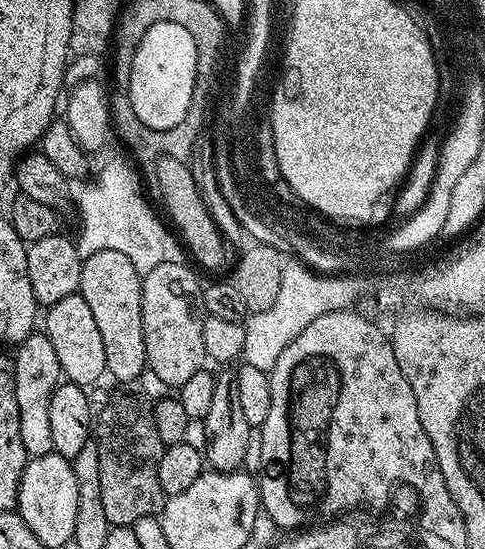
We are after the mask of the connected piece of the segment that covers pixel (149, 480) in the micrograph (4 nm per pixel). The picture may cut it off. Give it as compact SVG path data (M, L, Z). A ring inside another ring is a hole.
M138 394L119 395L116 399L111 399L103 407L103 412L98 412L97 426L94 428L94 442L97 445L97 453L101 457L101 502L105 509L105 517L111 522L112 527L134 527L137 521L141 521L141 517L153 517L154 515L162 516L165 496L161 489L161 477L157 474L157 465L161 465L161 457L163 456L163 442L161 436L157 434L157 424L153 422L153 413L151 412L152 404L148 400L140 397Z

